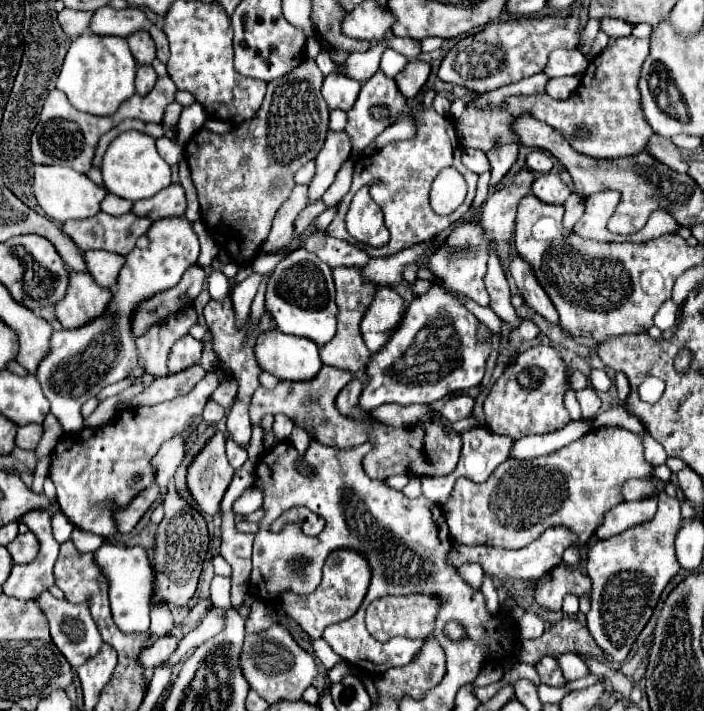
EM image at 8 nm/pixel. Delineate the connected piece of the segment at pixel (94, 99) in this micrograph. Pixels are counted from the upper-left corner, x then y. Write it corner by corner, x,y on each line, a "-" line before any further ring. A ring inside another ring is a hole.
84,32
80,34
80,38
72,40
56,88
66,94
68,102
76,110
94,116
112,116
124,100
136,94
134,76
136,76
136,60
130,54
126,38
98,36
92,32

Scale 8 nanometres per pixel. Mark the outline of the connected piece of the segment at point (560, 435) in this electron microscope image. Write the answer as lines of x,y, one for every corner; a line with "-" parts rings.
578,420
578,422
570,422
568,426
564,426
562,430
550,432
550,434
540,434
540,436
526,436
520,438
514,448
512,448
512,458
536,458
542,454
550,454
566,444
570,444
576,438
582,438
582,434
590,428
590,422

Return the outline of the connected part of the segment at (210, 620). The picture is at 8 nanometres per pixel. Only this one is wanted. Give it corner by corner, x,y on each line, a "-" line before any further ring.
214,606
214,608
206,614
206,618
204,618
192,632
188,632
188,634
180,640
178,650
172,654
172,658
170,658
166,664
168,664
168,666
178,664
180,660
184,660
184,656
186,656
186,652
188,652
190,648
196,648
196,646
200,646
202,642
214,638
218,632
224,630
224,626
226,626
226,612
224,612
222,608
216,608
216,606

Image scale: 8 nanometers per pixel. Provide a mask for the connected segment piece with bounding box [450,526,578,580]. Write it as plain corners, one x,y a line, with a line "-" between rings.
556,526
548,528
536,542
530,542
528,546
520,550
506,550
506,548
494,548
494,546
464,546
456,544
450,552
452,566
462,566
466,562
478,562
482,564
484,572
494,578
520,578
520,580
536,579
558,566
562,562
564,551
574,545
578,540
576,534
572,534
568,528

